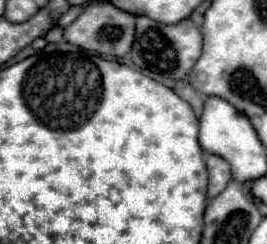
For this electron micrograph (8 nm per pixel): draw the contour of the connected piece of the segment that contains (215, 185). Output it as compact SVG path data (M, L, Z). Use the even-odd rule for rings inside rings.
M204 154L204 160L206 160L206 166L208 166L208 174L210 174L208 200L212 200L212 198L216 198L226 188L226 184L232 180L232 174L230 174L228 162L222 160L220 156Z

